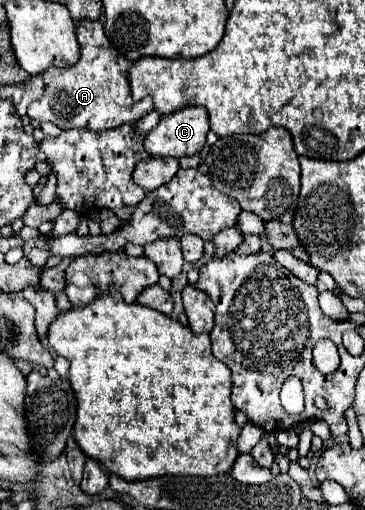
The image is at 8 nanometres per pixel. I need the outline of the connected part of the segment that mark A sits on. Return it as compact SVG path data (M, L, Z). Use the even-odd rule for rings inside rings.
M100 20L78 22L76 36L80 40L80 60L72 66L58 68L50 66L44 70L44 96L30 104L28 116L38 122L52 122L62 130L70 128L90 128L96 132L118 128L126 122L140 120L154 110L152 98L146 97L138 102L132 100L128 70L130 60L120 56L104 34Z

